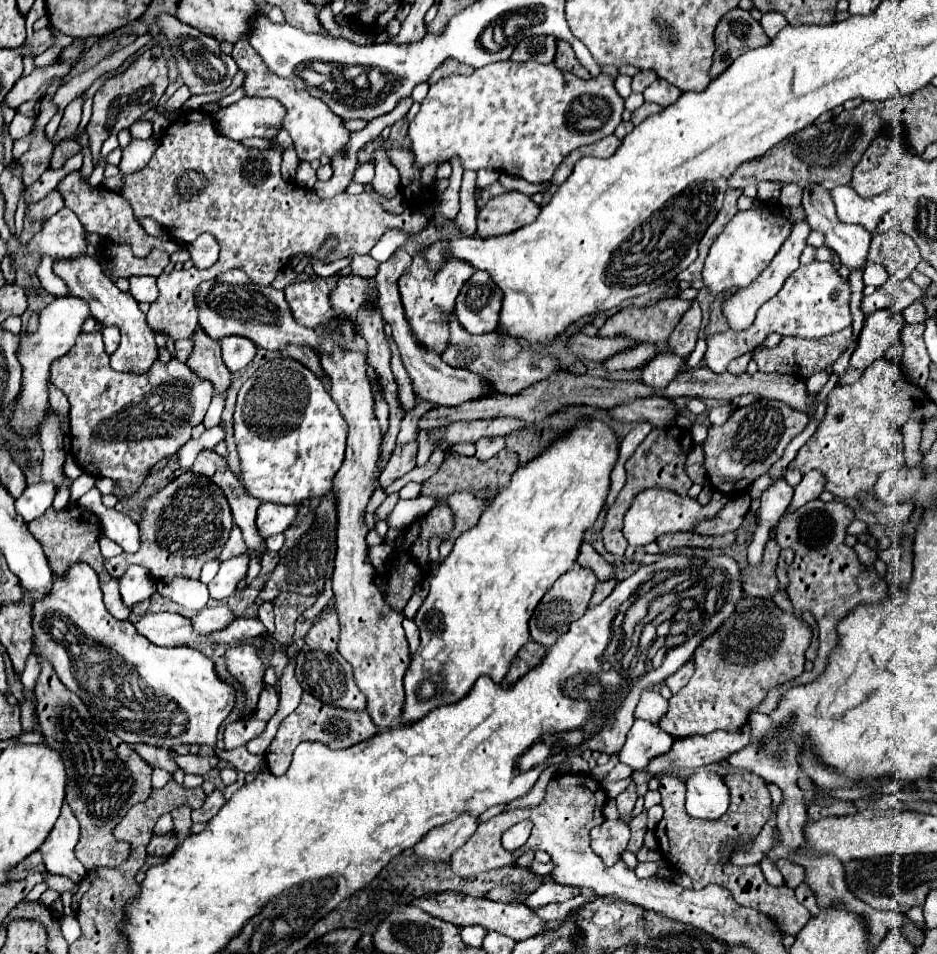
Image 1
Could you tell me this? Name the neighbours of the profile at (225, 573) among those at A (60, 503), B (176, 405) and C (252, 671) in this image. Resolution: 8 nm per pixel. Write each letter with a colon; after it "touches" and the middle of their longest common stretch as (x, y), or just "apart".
A: apart
B: apart
C: apart

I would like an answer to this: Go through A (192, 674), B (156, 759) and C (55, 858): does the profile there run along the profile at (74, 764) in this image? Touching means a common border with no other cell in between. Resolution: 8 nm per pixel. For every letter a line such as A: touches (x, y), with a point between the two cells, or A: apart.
A: touches (81, 700)
B: touches (136, 752)
C: touches (79, 835)

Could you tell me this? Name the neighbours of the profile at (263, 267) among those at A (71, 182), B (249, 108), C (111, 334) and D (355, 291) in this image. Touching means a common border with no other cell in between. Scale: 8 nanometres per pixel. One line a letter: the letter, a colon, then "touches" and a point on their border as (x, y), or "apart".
A: touches (129, 204)
B: touches (221, 133)
C: apart
D: apart

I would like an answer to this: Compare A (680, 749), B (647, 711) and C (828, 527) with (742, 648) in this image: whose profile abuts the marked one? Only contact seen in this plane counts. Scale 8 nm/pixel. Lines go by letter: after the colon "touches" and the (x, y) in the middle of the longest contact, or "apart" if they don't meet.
A: touches (711, 732)
B: touches (666, 713)
C: touches (774, 686)

